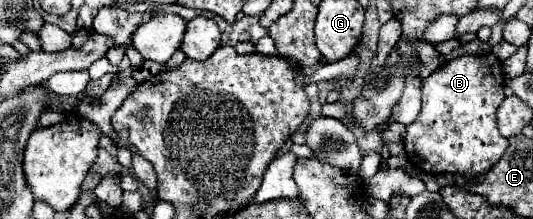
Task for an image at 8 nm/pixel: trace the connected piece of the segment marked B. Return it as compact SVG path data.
M492 52L484 54L464 54L454 58L434 70L422 82L422 112L418 118L406 126L404 146L410 164L418 166L424 172L432 174L458 174L464 178L472 178L480 172L490 170L508 148L508 140L500 136L496 128L496 108L504 100L504 74L502 62Z

